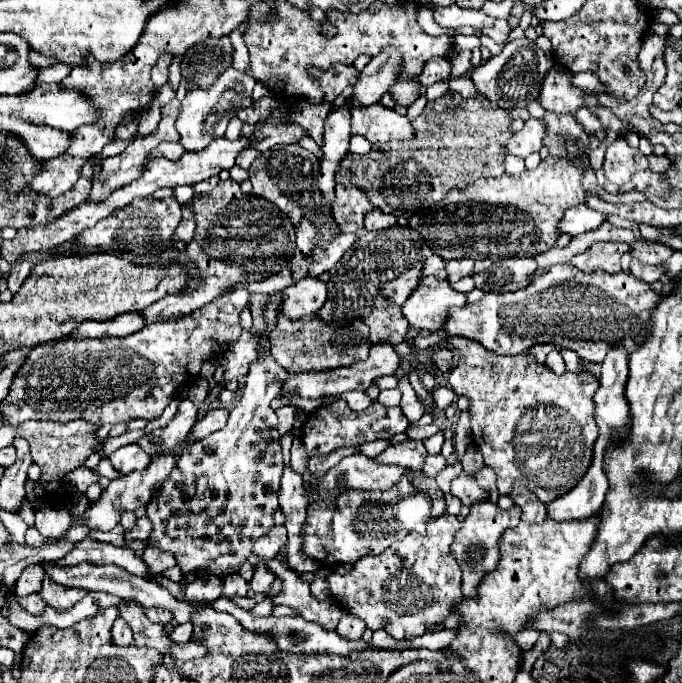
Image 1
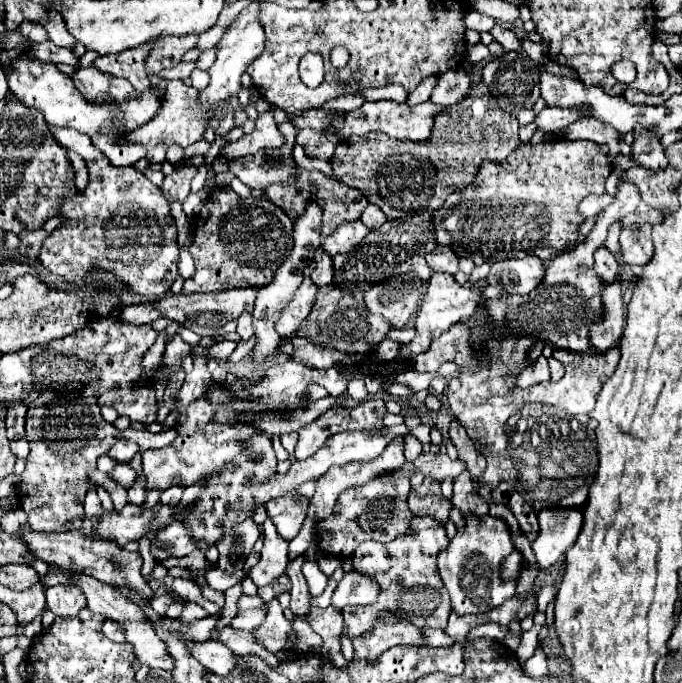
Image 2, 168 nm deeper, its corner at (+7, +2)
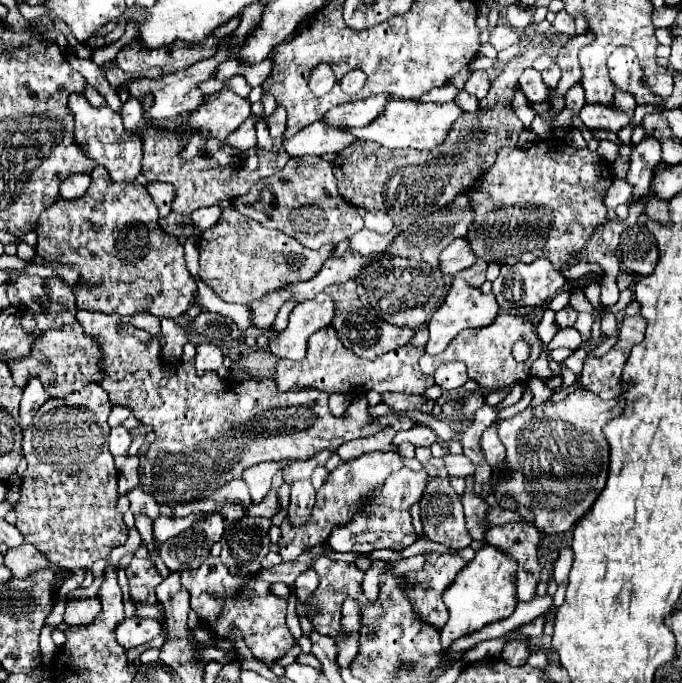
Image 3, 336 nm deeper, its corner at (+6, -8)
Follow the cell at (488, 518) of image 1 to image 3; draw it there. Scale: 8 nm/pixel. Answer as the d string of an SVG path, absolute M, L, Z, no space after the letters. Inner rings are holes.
M483 545L481 549L477 549L475 559L471 559L457 573L455 581L443 593L443 601L449 609L449 621L441 629L443 651L447 651L447 647L455 639L471 635L473 631L479 631L483 625L501 621L515 611L515 605L517 605L515 571L517 571L517 561L507 553L499 551L495 545Z

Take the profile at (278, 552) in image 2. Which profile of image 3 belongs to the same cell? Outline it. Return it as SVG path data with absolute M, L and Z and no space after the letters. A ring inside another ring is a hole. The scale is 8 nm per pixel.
M395 451L365 453L365 455L357 457L357 459L351 459L351 461L343 463L341 467L337 467L337 471L333 471L333 475L329 475L327 481L323 483L323 487L317 491L317 503L313 507L311 519L301 527L293 527L287 519L281 523L281 539L277 543L277 551L283 557L283 561L293 561L303 553L305 547L313 547L313 545L319 545L319 543L327 541L333 525L349 523L351 515L359 507L359 501L371 489L379 487L389 473L393 473L393 471L397 471L401 467L403 467L403 461Z

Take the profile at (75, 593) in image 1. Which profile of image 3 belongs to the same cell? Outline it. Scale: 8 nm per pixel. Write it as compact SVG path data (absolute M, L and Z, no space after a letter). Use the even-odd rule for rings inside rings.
M81 589L71 591L65 601L63 621L67 625L85 625L91 623L101 611L101 603L97 597L85 597Z

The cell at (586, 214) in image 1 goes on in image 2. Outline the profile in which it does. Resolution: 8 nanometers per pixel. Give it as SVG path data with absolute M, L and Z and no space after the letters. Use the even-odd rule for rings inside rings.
M588 195L588 197L584 197L582 199L582 203L580 203L580 213L588 219L588 217L592 217L592 215L596 215L596 213L600 213L606 205L610 205L612 203L612 197L610 195Z

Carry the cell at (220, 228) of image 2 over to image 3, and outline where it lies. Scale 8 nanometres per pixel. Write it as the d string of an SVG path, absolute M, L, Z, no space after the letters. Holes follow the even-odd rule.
M227 207L223 209L221 219L199 237L199 277L223 301L249 305L267 291L311 279L331 253L333 245L325 245L317 251L307 249L293 237L277 229L265 229L253 219L237 213L235 207Z

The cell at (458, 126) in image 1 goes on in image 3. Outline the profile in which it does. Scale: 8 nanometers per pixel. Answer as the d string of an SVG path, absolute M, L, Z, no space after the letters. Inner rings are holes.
M511 59L503 73L491 83L489 95L479 101L479 121L475 119L475 127L469 127L469 131L463 131L463 125L451 129L437 149L385 149L371 141L359 141L355 143L355 149L341 153L341 157L333 161L339 193L367 211L385 211L401 229L407 229L417 219L453 203L459 193L469 191L477 183L477 177L495 163L501 147L517 147L523 123L513 115L509 99L513 95L513 83L517 83L525 69L523 63L519 67L519 61L523 59Z

